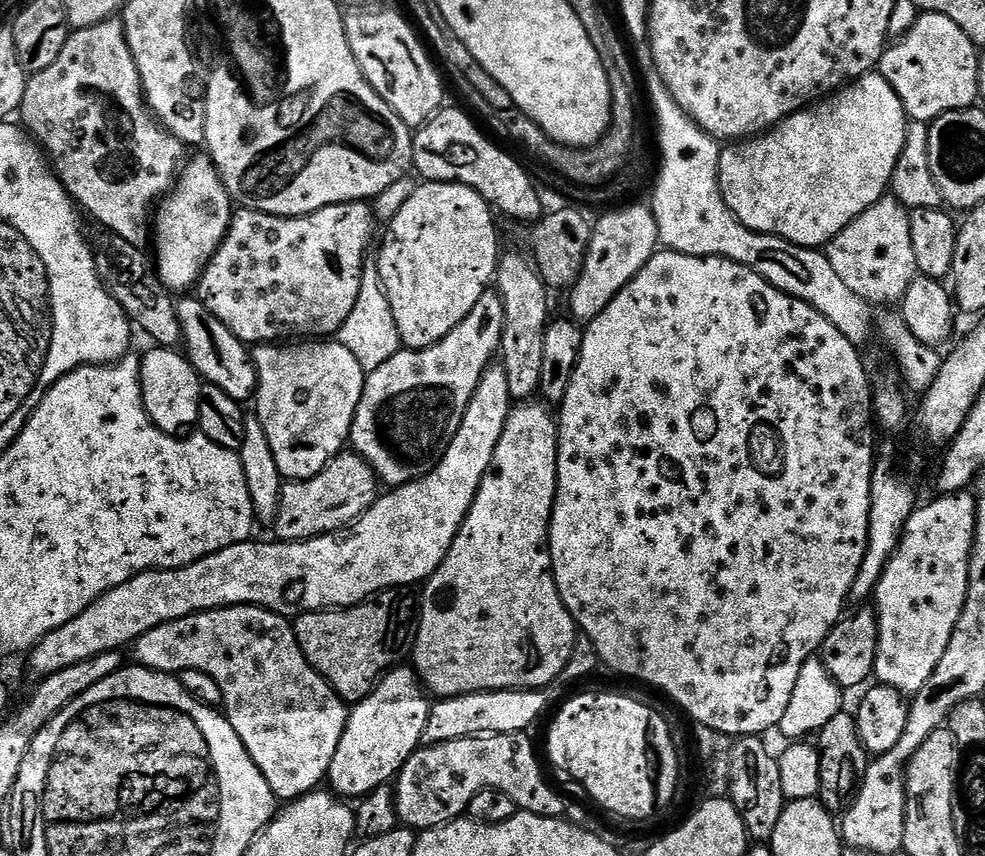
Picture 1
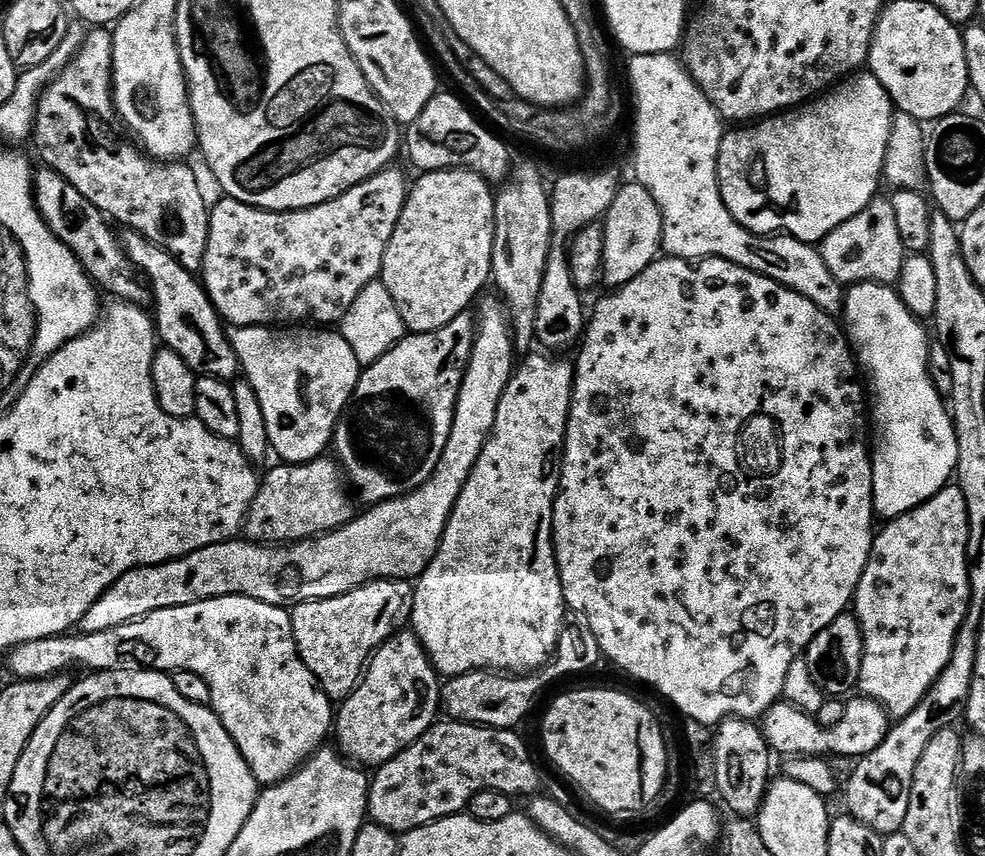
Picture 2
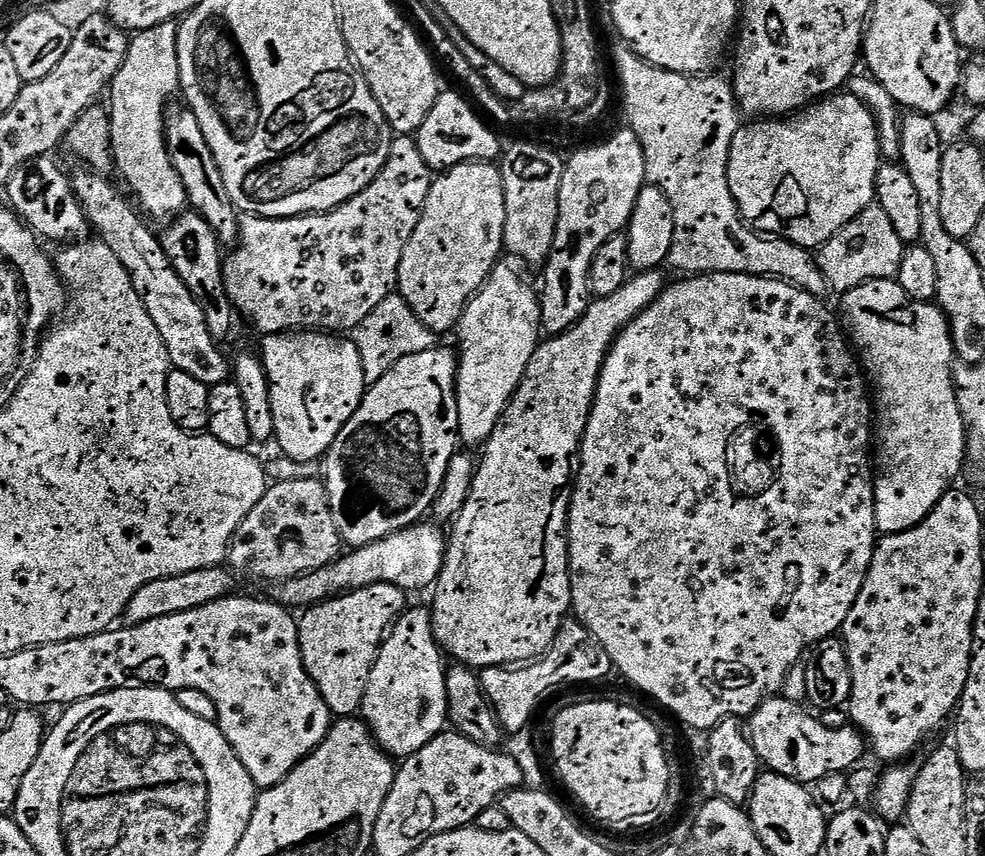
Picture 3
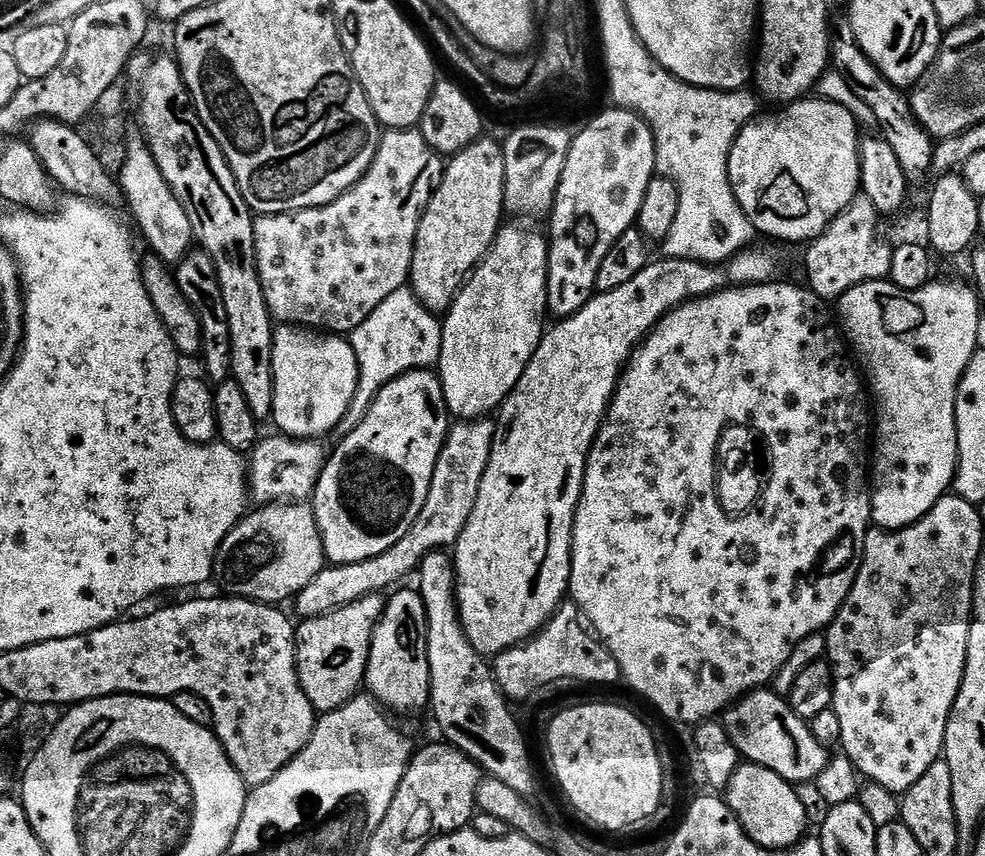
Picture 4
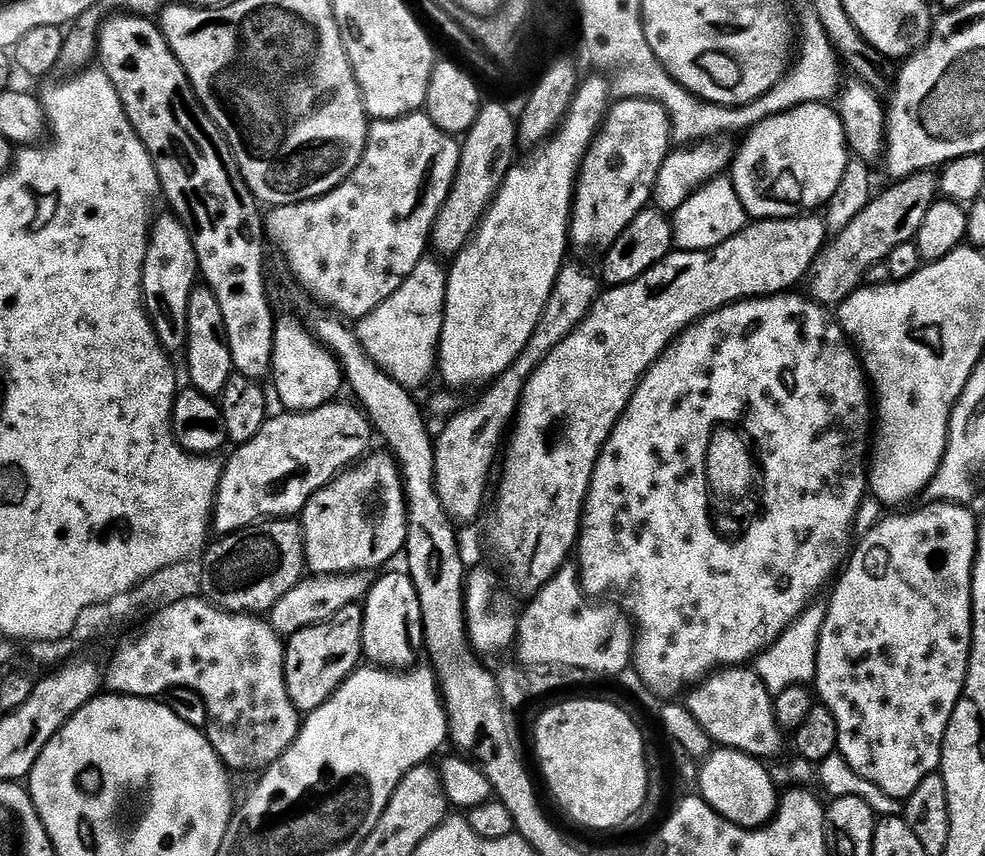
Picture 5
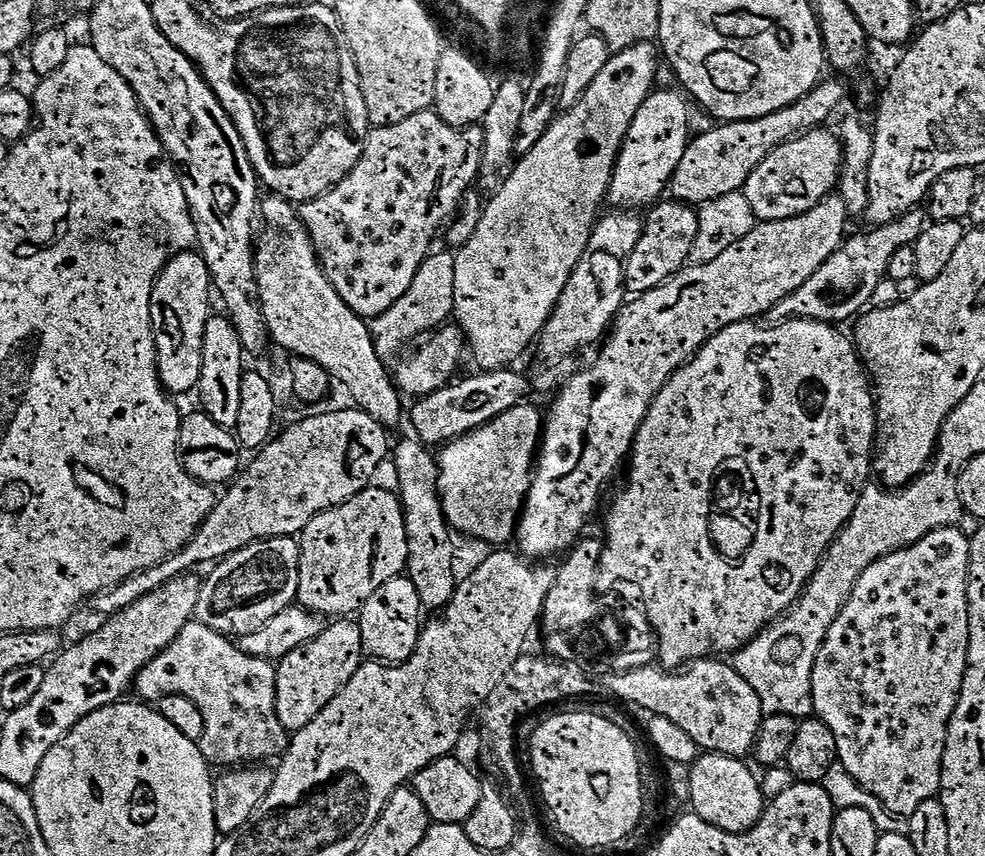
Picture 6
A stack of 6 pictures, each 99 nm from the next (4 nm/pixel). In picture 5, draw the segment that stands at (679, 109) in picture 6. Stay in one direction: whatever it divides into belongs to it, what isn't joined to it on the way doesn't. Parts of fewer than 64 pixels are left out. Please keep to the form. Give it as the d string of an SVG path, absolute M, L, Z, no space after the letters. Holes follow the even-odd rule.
M627 98L619 103L609 111L580 166L570 225L573 249L607 249L640 211L649 207L658 172L674 144L672 120L661 104Z

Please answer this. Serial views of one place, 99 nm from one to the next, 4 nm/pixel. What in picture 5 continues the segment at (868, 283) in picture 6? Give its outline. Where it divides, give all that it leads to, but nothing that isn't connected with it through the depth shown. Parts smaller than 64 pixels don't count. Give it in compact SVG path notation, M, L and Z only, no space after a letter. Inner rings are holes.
M935 171L919 172L899 181L882 196L875 195L853 222L837 233L836 239L824 250L811 275L811 299L827 308L844 303L865 281L867 273L887 261L889 254L904 244L911 243L925 224L930 206L938 198L938 176Z

